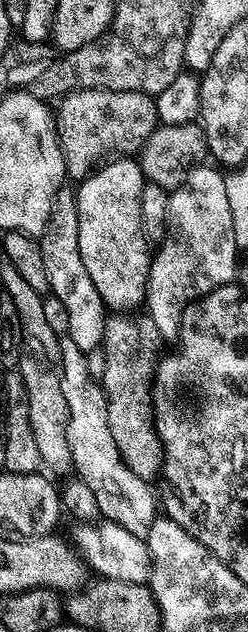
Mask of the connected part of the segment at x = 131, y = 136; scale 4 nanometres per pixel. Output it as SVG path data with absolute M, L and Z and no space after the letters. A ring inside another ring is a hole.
M95 87L61 96L56 103L54 125L58 129L67 176L81 181L107 157L117 153L130 157L141 152L150 134L160 125L154 101L155 96L142 91L105 91Z

